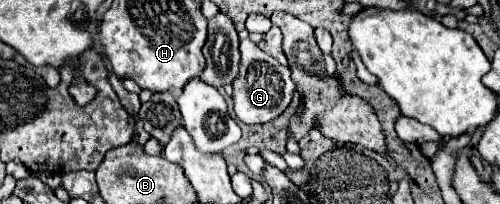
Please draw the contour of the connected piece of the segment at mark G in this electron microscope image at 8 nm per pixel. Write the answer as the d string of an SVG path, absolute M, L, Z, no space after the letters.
M252 39L240 41L240 73L234 81L234 113L246 125L268 123L276 119L292 101L292 93L296 89L294 81L290 79L290 69L282 67L274 57L264 53Z

